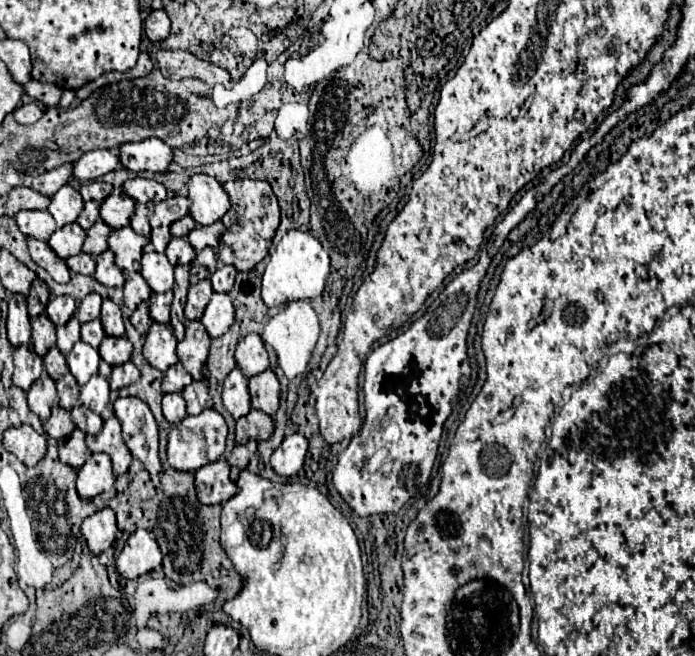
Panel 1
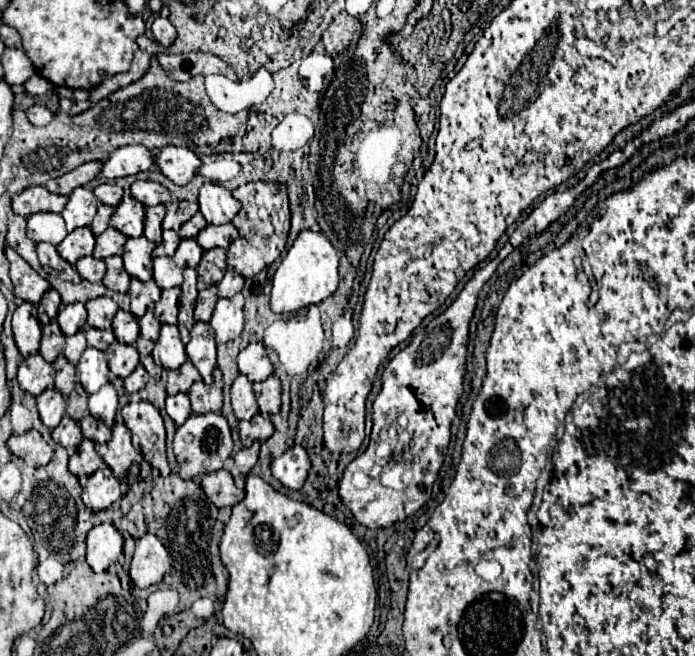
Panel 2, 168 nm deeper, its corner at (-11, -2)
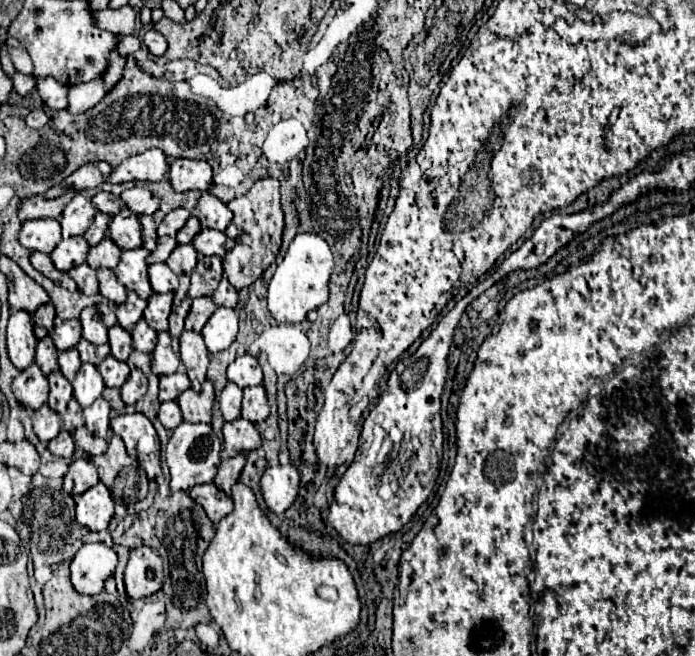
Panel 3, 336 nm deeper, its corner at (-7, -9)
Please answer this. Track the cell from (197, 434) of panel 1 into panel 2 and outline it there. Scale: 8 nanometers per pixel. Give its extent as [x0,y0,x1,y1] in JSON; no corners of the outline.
[173,413,233,479]

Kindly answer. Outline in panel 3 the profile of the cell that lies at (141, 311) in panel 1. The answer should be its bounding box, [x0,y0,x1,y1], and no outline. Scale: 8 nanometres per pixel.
[131,320,157,354]

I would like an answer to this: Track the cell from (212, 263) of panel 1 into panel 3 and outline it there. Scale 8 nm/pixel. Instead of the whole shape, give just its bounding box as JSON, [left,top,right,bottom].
[189,256,223,298]

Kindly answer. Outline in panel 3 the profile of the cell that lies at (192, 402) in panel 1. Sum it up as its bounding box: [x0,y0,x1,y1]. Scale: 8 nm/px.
[177,380,215,424]

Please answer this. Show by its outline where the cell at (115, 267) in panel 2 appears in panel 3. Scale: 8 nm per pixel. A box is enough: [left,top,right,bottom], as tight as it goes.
[97,268,127,304]

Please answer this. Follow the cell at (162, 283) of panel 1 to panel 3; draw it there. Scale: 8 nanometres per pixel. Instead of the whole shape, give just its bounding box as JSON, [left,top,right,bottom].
[149,264,179,294]

